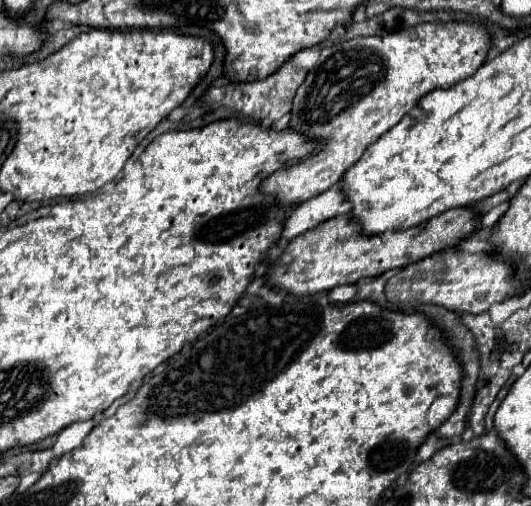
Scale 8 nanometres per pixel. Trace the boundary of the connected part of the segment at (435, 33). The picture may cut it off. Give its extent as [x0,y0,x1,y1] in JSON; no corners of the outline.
[259,23,489,205]

